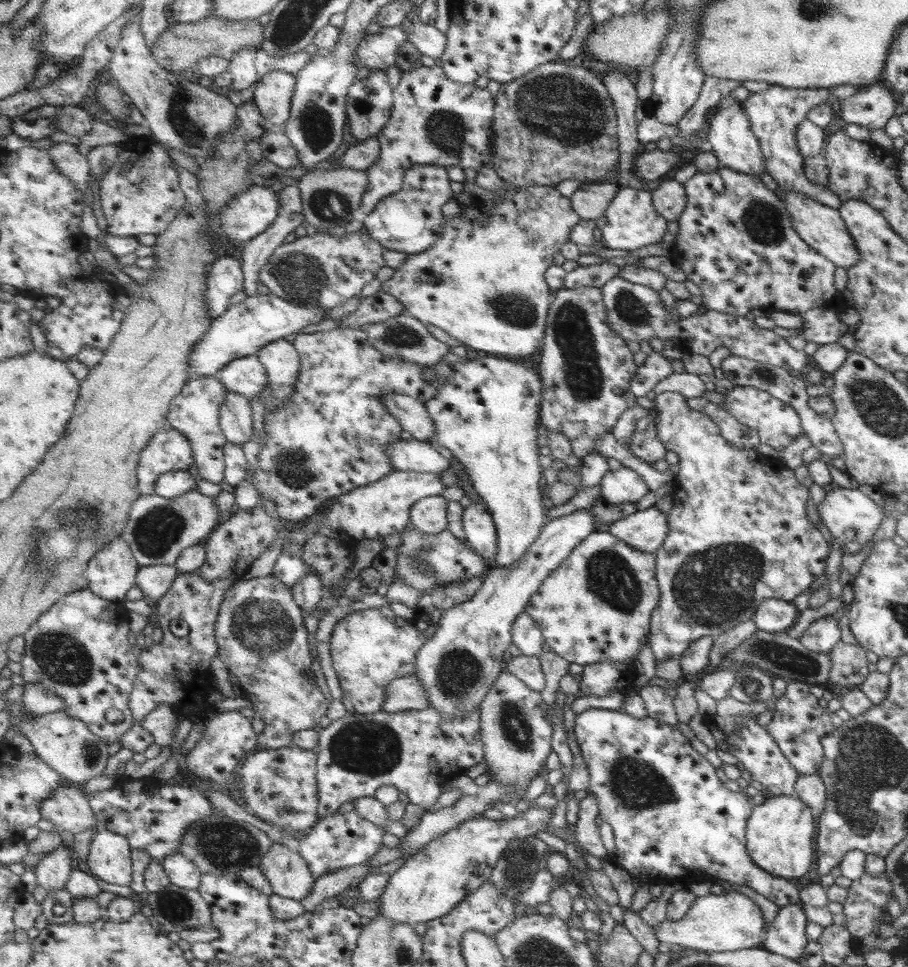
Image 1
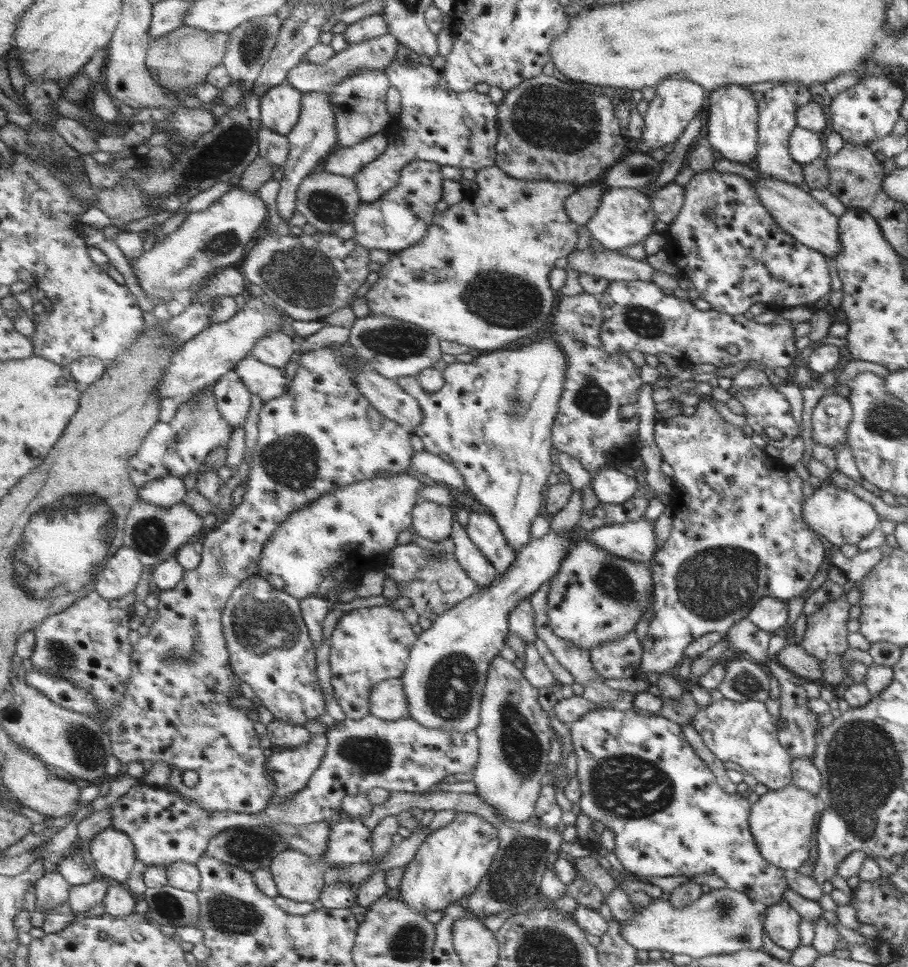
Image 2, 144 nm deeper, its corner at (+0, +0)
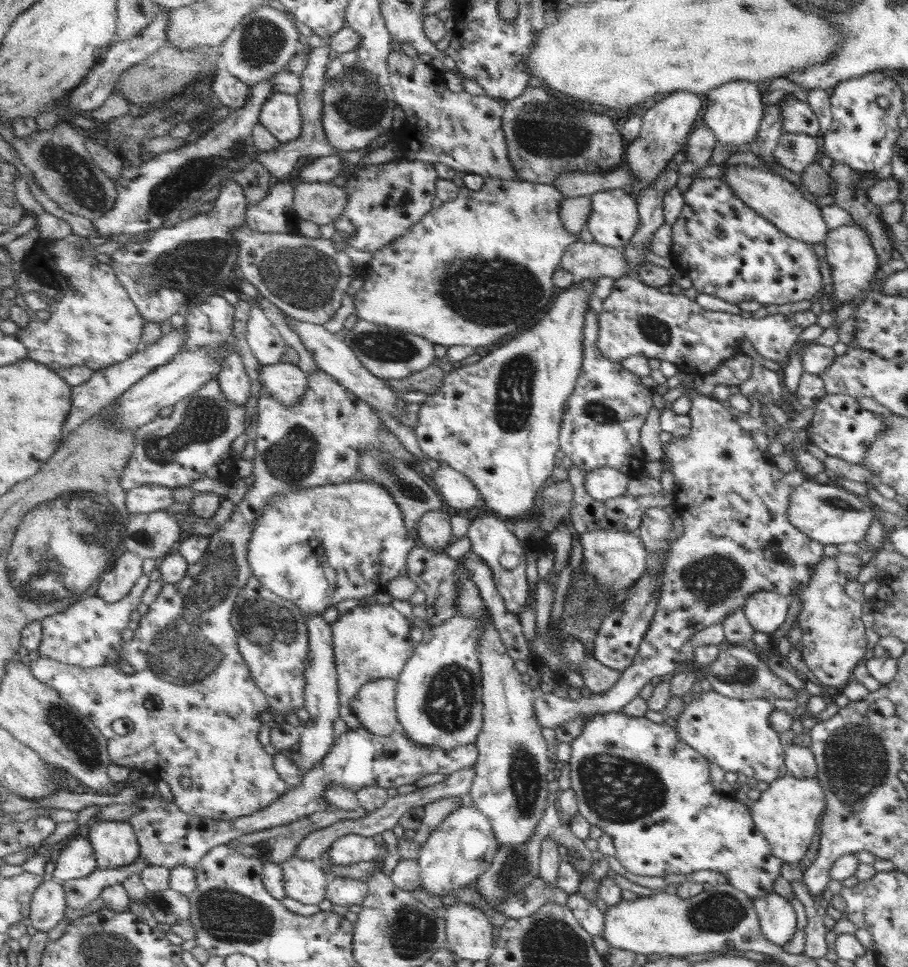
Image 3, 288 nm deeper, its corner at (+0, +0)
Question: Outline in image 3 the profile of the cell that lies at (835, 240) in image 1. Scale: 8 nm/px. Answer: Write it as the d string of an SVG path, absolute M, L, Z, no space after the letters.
M729 166L723 178L725 178L725 184L733 190L733 194L743 202L743 206L749 206L751 210L755 210L759 216L769 220L775 228L779 228L789 238L805 244L819 244L819 246L827 240L829 226L821 216L821 208L813 204L811 196L807 196L803 190L795 188L791 182L783 180L781 176L767 172L767 168Z

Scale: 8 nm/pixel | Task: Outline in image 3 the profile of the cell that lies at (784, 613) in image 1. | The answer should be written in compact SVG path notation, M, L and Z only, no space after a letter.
M755 592L745 600L743 614L757 632L771 634L785 622L787 608L789 598L777 596L773 592Z

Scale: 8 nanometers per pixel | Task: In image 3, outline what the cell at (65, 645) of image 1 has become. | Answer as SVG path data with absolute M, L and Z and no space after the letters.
M143 576L139 584L131 590L131 596L119 600L119 602L107 602L99 598L97 594L93 598L85 598L83 602L71 606L67 612L59 612L47 620L43 620L43 644L39 648L39 660L55 660L59 664L69 664L77 666L83 670L93 670L93 668L103 668L103 666L113 666L123 674L131 674L133 670L127 666L123 648L123 630L129 628L131 614L133 610L137 612L137 606L143 600L143 592L149 588L151 580Z

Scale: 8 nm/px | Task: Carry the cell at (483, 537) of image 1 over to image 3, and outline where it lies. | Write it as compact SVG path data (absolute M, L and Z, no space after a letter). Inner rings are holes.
M479 516L475 518L471 524L469 524L469 530L467 530L467 536L471 540L471 546L473 546L473 552L477 552L487 564L489 568L493 570L493 576L495 576L495 584L497 584L497 590L499 594L503 596L505 604L507 604L507 610L521 620L523 612L529 608L529 578L527 578L527 562L525 562L525 548L521 546L519 538L515 536L515 532L511 530L511 526L507 524L507 520L499 518L499 516ZM505 554L515 554L517 556L517 566L515 568L505 568L501 558Z

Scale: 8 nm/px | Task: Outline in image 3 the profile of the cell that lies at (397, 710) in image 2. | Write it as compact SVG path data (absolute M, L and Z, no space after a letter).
M375 680L365 684L355 700L363 726L375 734L393 734L401 728L399 708L399 680Z

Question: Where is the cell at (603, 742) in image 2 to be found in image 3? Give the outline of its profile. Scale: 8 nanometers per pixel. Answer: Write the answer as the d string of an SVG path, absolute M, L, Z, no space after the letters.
M609 712L609 714L597 714L597 716L589 716L587 722L581 726L581 734L571 740L571 758L569 758L569 778L571 778L571 790L575 792L575 800L577 800L577 814L583 816L591 826L599 826L603 830L603 834L609 834L615 846L615 858L619 860L619 864L631 872L631 874L639 874L639 876L661 876L665 878L667 874L685 874L689 876L691 872L697 870L711 870L711 872L719 872L727 878L727 884L731 884L733 888L741 890L743 894L747 894L751 900L759 900L767 894L773 894L773 882L775 878L781 876L781 860L777 860L771 854L771 848L767 844L767 840L759 834L759 830L755 828L753 820L751 820L751 812L749 808L739 802L735 796L727 796L727 794L719 794L713 790L711 782L709 782L709 770L707 770L707 758L703 758L695 748L691 748L689 744L685 744L679 736L677 730L663 724L655 724L651 720L647 720L645 716L627 716L621 712Z

